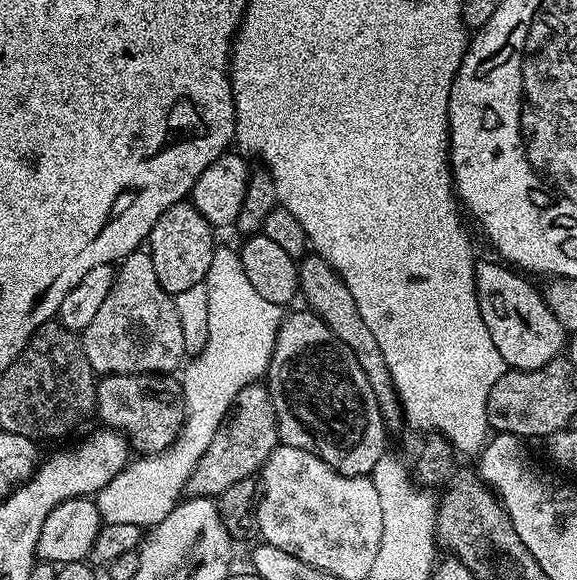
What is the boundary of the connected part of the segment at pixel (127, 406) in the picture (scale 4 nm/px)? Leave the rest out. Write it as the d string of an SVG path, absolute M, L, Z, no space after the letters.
M115 375L97 379L97 413L106 428L120 431L130 448L142 456L157 455L167 450L177 440L185 425L184 406L176 399L164 399L161 395L141 395L138 399L125 399L121 403L122 380Z

